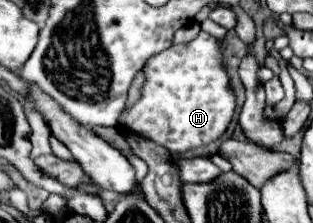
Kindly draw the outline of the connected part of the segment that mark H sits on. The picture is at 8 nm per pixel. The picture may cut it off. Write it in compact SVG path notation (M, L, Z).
M200 31L194 41L172 45L150 57L144 71L146 83L142 87L142 99L122 113L122 127L150 137L170 153L184 153L202 147L204 143L216 141L226 131L234 113L234 95L228 85L216 37Z

